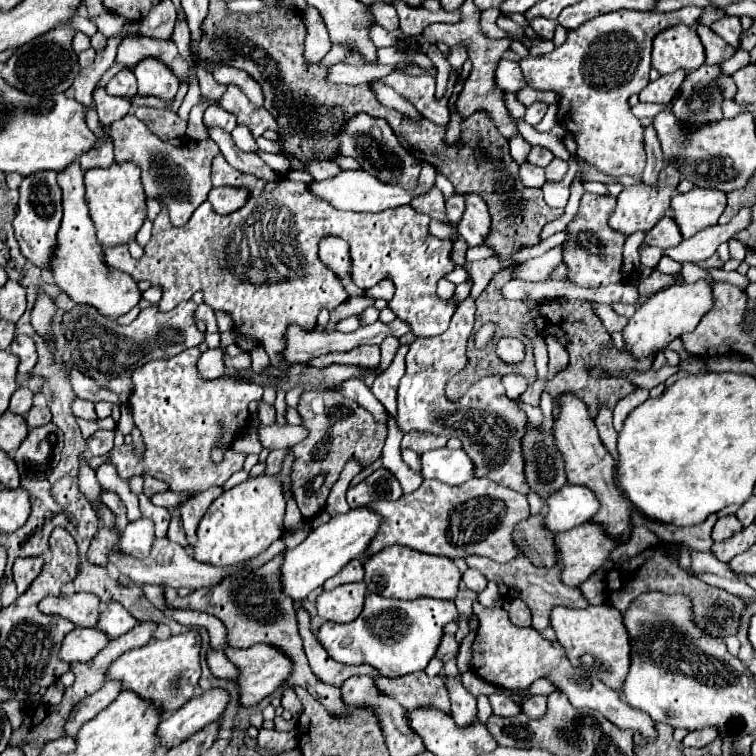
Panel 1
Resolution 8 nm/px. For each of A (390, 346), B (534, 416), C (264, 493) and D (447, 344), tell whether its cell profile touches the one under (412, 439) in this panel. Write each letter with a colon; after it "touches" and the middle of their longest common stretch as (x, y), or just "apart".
A: apart
B: apart
C: apart
D: touches (428, 431)

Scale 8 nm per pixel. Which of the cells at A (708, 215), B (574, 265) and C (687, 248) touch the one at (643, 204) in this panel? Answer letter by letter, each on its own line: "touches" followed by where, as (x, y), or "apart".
A: touches (670, 202)
B: touches (609, 218)
C: apart

